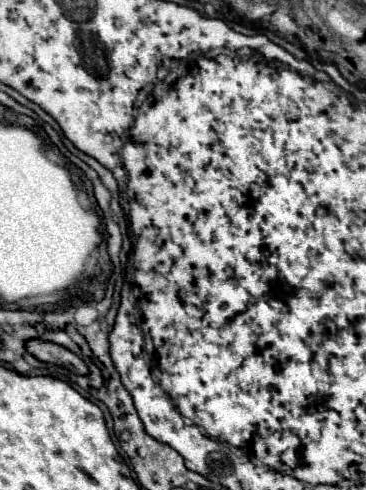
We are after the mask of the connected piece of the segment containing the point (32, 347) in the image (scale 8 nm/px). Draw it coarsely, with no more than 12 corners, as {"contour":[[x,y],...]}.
{"contour":[[27,341],[27,351],[39,361],[89,375],[75,353],[49,341]]}

